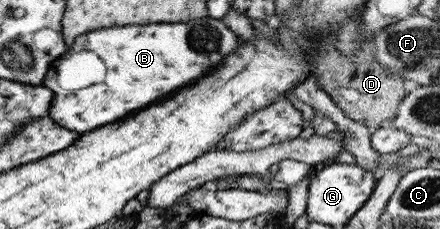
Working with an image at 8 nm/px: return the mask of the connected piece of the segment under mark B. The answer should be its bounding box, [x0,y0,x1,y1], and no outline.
[43,16,238,135]

